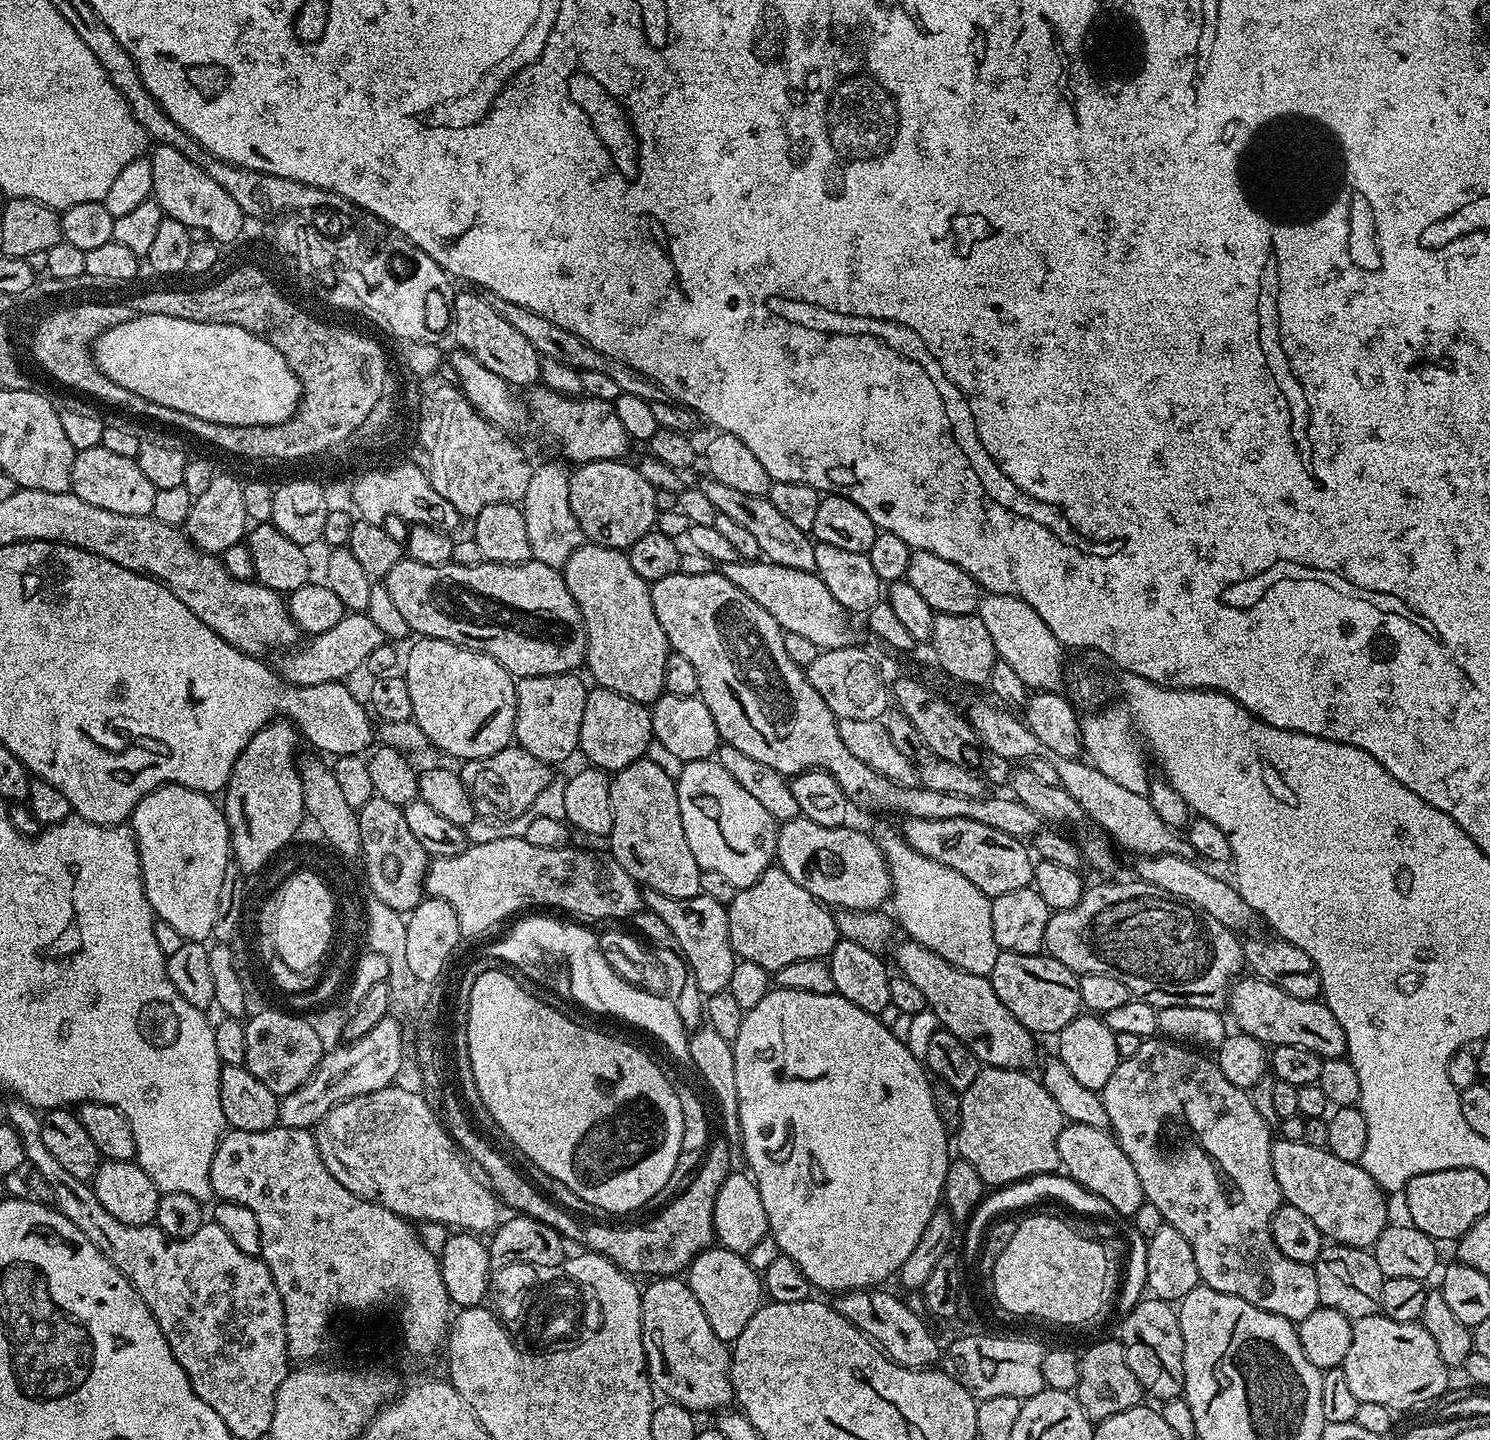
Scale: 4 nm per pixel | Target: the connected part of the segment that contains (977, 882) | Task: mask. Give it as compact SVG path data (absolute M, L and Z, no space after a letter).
M908 818L903 824L902 835L911 848L926 858L934 858L934 862L942 862L942 866L950 866L950 870L958 870L962 878L970 878L970 882L989 898L1010 894L1010 890L1022 890L1032 884L1034 856L1023 839L1002 834L1002 830L994 830L994 826L970 818Z

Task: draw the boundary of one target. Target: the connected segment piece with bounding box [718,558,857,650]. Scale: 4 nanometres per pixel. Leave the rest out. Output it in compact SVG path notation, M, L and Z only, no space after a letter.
M763 558L726 562L719 565L718 571L734 582L734 586L738 586L746 598L754 598L754 602L758 602L758 606L762 606L762 610L766 610L766 614L770 614L770 618L774 618L774 622L778 622L785 632L803 634L821 650L851 648L857 643L856 632L848 621L851 620L849 613L834 602L834 594L826 590L826 582L822 582L815 572L790 570L790 566L770 564Z

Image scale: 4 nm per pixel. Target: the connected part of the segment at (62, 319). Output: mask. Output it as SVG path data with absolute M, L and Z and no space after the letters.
M84 306L70 312L62 312L44 324L44 334L36 334L36 342L43 345L29 348L30 356L58 383L82 394L98 398L104 402L120 402L127 399L127 392L108 376L102 374L92 355L94 341L106 330L118 325L120 310L116 306Z

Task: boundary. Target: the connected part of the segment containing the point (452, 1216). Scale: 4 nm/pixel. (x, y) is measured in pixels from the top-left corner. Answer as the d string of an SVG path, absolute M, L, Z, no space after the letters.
M391 1086L382 1090L374 1090L373 1093L362 1094L360 1097L350 1098L348 1101L335 1105L329 1113L325 1114L320 1123L315 1126L314 1135L318 1146L318 1154L322 1158L322 1162L326 1162L326 1170L330 1170L330 1174L334 1174L334 1178L338 1178L338 1182L342 1182L342 1186L346 1186L346 1190L350 1190L370 1202L386 1206L386 1210L404 1217L409 1222L420 1220L419 1222L429 1224L442 1224L452 1230L463 1230L473 1234L491 1233L501 1223L502 1205L500 1201L496 1199L487 1183L470 1167L469 1161L465 1159L460 1149L456 1147L455 1142L452 1141L452 1135L446 1131L444 1125L440 1122L440 1118L427 1105L420 1092L411 1092L410 1090L402 1090Z

